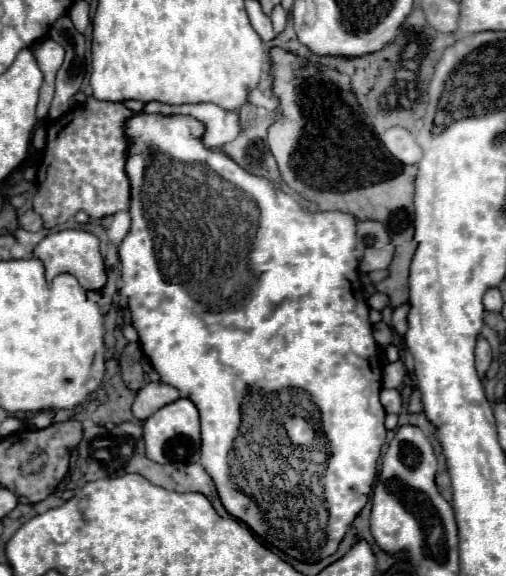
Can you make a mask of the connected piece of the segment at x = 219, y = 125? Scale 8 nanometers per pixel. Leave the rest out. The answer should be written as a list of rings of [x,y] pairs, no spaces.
[[[148,102],[144,112],[152,114],[188,114],[196,116],[196,120],[204,120],[208,132],[204,134],[204,144],[208,148],[222,148],[232,142],[240,134],[240,116],[238,112],[224,110],[216,104],[180,104],[170,106],[162,102]]]

